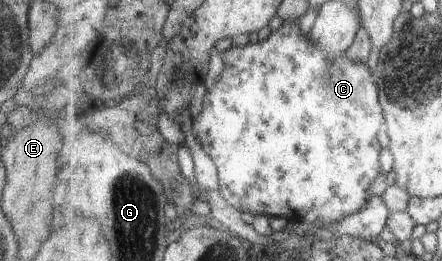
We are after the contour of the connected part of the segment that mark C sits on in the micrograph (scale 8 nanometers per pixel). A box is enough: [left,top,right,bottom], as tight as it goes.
[192,19,388,226]

